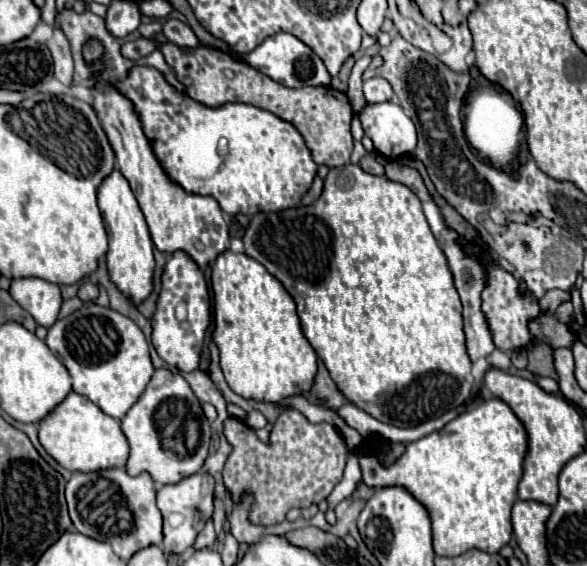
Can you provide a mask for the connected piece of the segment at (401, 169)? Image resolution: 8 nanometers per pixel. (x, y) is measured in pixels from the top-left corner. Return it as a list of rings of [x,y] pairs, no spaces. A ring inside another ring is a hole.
[[[389,161],[389,163],[385,165],[385,177],[391,179],[391,181],[397,181],[397,183],[407,185],[421,201],[429,201],[429,199],[431,199],[431,195],[427,193],[425,185],[423,185],[421,175],[419,175],[417,169],[413,169],[413,167],[407,167],[407,165]]]

